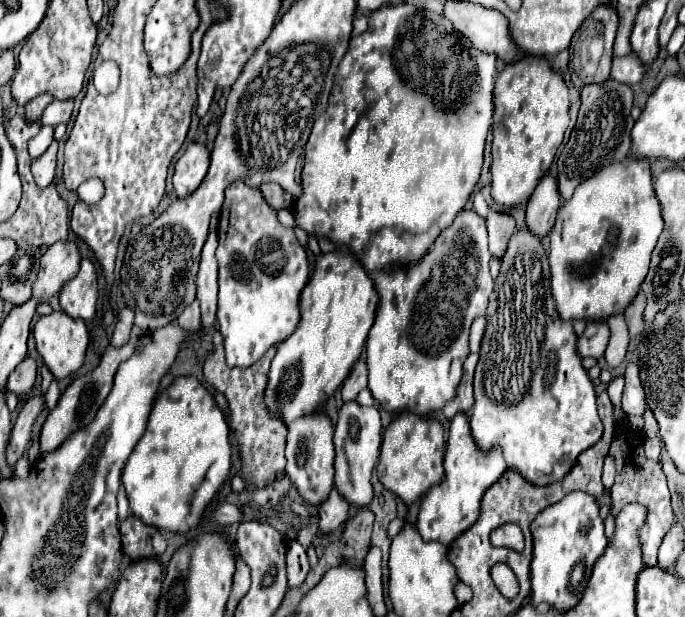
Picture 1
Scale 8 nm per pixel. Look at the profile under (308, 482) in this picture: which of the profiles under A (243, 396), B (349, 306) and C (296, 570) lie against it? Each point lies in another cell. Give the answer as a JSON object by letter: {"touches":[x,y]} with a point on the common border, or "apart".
{"A":{"touches":[285,446]},"B":{"touches":[304,415]},"C":"apart"}

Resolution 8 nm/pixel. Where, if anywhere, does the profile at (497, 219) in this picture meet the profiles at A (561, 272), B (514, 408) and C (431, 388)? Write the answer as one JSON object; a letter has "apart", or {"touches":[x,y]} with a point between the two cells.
{"A":"apart","B":{"touches":[507,245]},"C":{"touches":[488,237]}}

